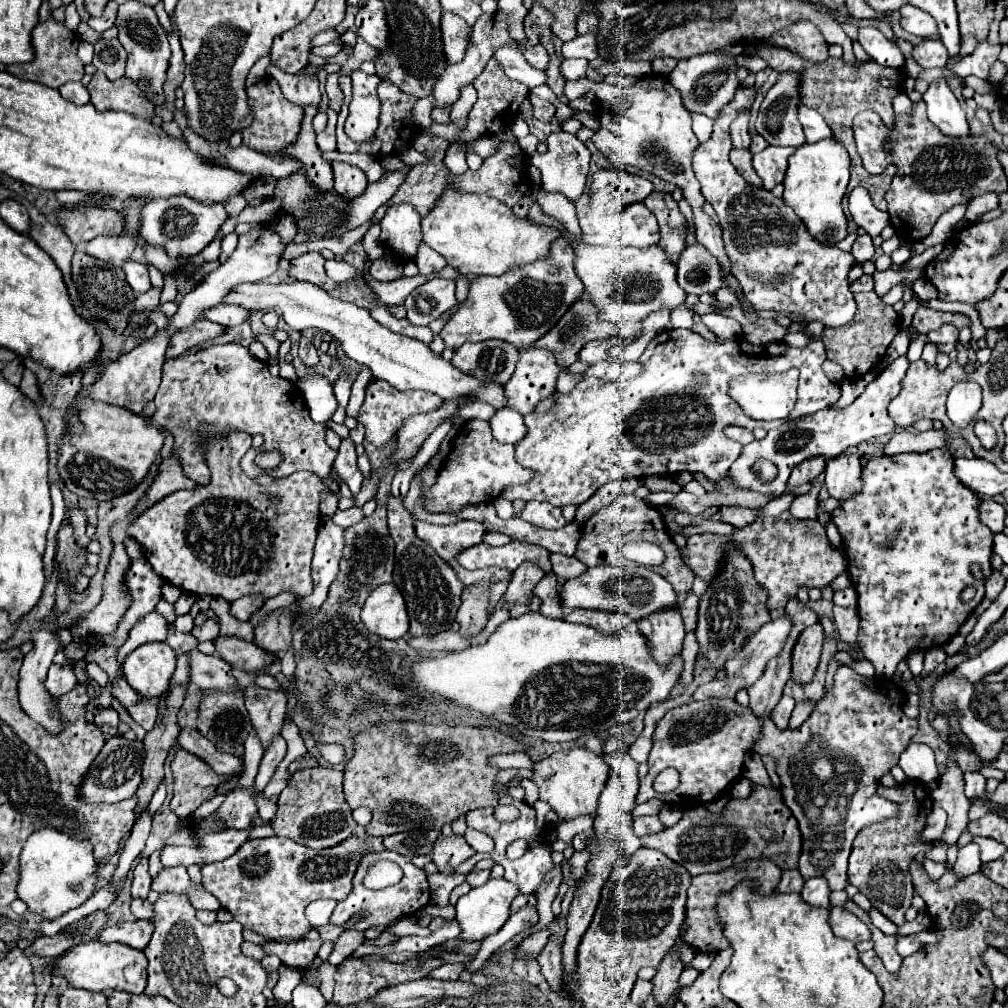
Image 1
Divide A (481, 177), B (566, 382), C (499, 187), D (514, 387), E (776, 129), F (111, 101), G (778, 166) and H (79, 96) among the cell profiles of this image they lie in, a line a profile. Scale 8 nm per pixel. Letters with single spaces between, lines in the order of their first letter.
A C
B
D
E
F
G
H

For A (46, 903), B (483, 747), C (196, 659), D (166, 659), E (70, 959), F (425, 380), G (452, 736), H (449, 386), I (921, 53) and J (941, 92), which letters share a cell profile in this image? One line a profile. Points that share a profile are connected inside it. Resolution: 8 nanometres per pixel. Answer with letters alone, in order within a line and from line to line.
A
B G
C
D
E
F H
I
J

